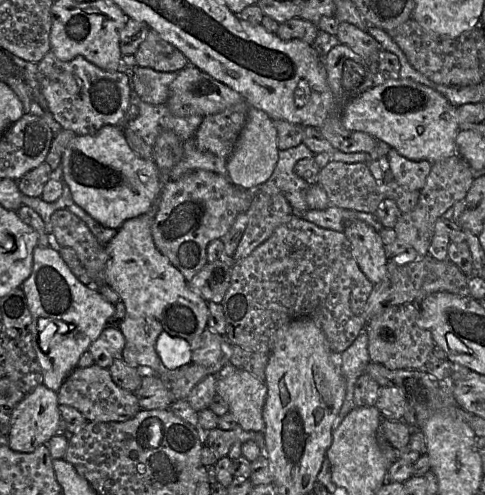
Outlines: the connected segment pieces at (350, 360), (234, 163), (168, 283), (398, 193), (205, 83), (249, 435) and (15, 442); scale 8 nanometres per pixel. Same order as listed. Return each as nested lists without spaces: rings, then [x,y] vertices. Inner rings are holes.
[[[363,330],[354,342],[339,355],[339,364],[342,374],[346,379],[346,393],[332,425],[332,432],[339,426],[345,416],[356,407],[354,402],[354,386],[357,378],[365,371],[370,362],[368,352],[368,336]]]
[[[249,108],[245,125],[232,155],[227,160],[226,178],[240,189],[254,190],[265,183],[273,174],[279,152],[277,130],[273,120],[265,112],[255,108]]]
[[[158,199],[145,214],[125,221],[115,236],[105,245],[109,259],[104,284],[113,289],[125,305],[126,313],[118,324],[125,337],[122,359],[140,373],[159,376],[167,371],[156,351],[160,335],[166,334],[191,343],[207,329],[208,306],[188,287],[183,274],[157,249],[151,227]]]
[[[330,161],[320,169],[316,184],[325,190],[331,206],[373,214],[383,200],[391,199],[395,201],[400,215],[402,215],[411,211],[417,205],[420,197],[419,190],[406,189],[394,181],[387,184],[377,181],[365,163]]]
[[[191,64],[176,73],[166,101],[170,112],[179,117],[204,117],[237,104],[246,104],[240,94]]]
[[[239,425],[232,430],[223,430],[213,428],[205,433],[204,445],[210,447],[218,458],[228,455],[231,447],[235,443],[244,443],[246,441],[256,441],[264,452],[264,436],[263,432],[246,431]]]
[[[43,383],[27,393],[12,413],[11,427],[7,435],[9,447],[15,452],[31,453],[40,445],[46,445],[59,433],[62,420],[59,405],[57,392],[50,390]]]

